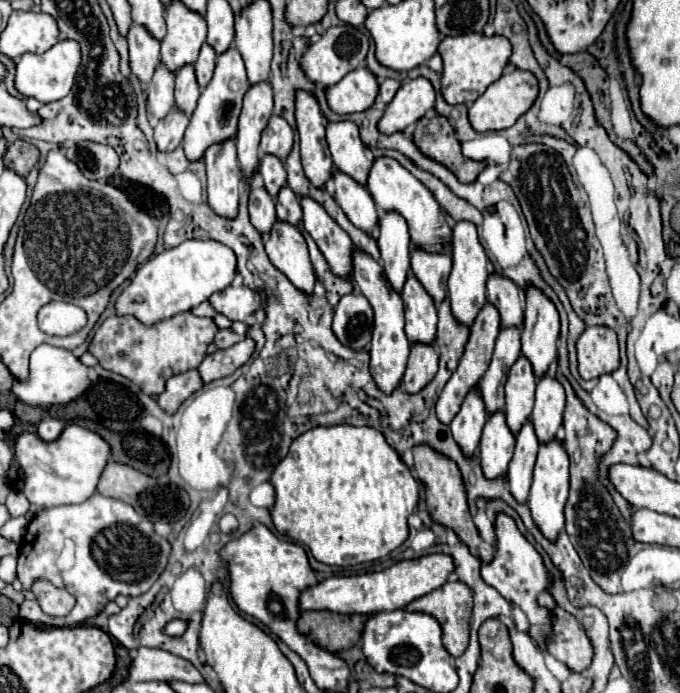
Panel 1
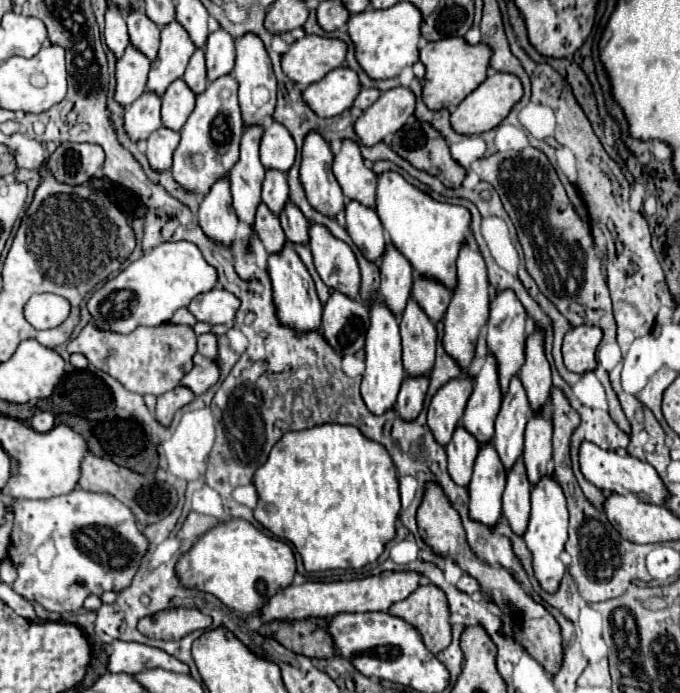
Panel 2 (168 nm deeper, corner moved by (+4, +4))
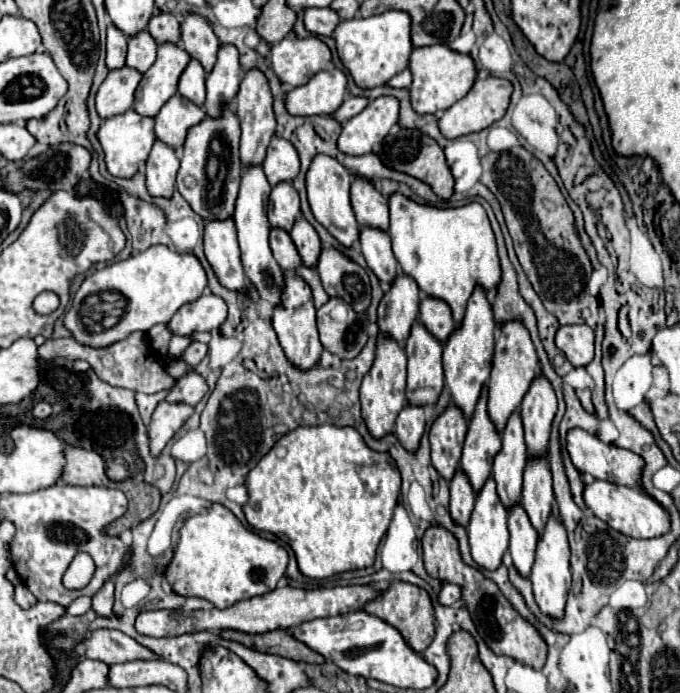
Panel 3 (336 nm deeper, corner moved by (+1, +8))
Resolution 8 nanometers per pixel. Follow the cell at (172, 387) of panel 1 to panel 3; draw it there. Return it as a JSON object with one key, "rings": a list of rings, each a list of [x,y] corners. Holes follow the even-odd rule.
{"rings":[[[165,400],[157,404],[151,416],[151,422],[147,426],[149,440],[151,440],[149,448],[153,458],[161,454],[165,444],[183,428],[183,424],[191,414],[193,414],[193,408],[187,404],[167,404]]]}

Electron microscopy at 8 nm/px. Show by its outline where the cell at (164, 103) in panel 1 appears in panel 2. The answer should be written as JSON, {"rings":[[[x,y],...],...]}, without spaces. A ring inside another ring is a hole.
{"rings":[[[146,90],[136,102],[126,106],[124,126],[132,140],[144,142],[154,130],[162,126],[160,104],[162,104],[162,98],[156,92]]]}

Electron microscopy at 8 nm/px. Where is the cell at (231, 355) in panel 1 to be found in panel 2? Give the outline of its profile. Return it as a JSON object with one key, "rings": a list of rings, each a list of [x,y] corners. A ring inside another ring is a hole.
{"rings":[[[210,360],[204,366],[194,366],[182,380],[184,386],[188,386],[196,396],[206,392],[210,386],[214,386],[220,378],[220,362]]]}

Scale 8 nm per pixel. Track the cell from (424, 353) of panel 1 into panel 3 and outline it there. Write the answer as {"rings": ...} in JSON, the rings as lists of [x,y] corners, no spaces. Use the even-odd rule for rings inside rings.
{"rings":[[[407,404],[401,414],[397,416],[397,422],[395,422],[395,438],[399,440],[399,444],[409,450],[409,452],[415,452],[419,448],[419,442],[421,442],[421,436],[423,436],[423,430],[425,430],[425,416],[423,416],[423,408],[415,408],[411,404]]]}

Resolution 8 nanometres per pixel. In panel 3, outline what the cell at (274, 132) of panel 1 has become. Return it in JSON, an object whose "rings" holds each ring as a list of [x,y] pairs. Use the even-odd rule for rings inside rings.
{"rings":[[[273,136],[267,148],[267,158],[263,162],[263,172],[271,186],[281,182],[291,182],[299,174],[299,156],[287,140],[281,136]]]}

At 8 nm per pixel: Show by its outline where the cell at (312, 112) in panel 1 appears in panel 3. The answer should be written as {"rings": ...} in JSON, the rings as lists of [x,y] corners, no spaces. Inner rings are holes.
{"rings":[[[317,156],[307,172],[307,196],[313,216],[345,248],[351,248],[361,232],[349,200],[351,182],[353,182],[351,172],[347,172],[347,168],[343,168],[343,164],[339,164],[331,156]]]}

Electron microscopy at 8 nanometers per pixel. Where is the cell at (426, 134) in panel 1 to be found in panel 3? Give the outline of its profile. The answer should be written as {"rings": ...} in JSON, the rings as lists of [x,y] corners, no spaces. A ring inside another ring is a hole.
{"rings":[[[393,128],[387,138],[383,140],[381,144],[381,150],[377,152],[377,156],[381,158],[381,162],[397,172],[405,172],[413,178],[419,178],[423,180],[425,184],[429,184],[433,188],[433,192],[447,200],[451,194],[453,194],[453,186],[455,186],[455,178],[451,176],[451,170],[447,168],[447,162],[445,162],[445,156],[443,156],[443,150],[435,144],[435,140],[431,140],[429,136],[423,136],[421,132],[407,132],[403,128]]]}

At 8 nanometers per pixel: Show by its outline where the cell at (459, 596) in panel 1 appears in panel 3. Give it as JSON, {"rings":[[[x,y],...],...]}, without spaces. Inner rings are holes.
{"rings":[[[391,582],[375,600],[367,602],[363,606],[363,610],[371,616],[381,618],[383,622],[387,622],[389,626],[393,626],[403,638],[405,642],[415,650],[415,652],[423,652],[423,648],[427,648],[427,644],[431,644],[433,636],[435,636],[435,616],[433,616],[433,604],[431,598],[425,590],[407,584],[407,582]]]}

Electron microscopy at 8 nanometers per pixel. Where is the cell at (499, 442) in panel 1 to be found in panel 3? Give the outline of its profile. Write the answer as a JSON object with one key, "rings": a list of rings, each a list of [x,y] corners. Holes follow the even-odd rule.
{"rings":[[[487,480],[475,500],[467,536],[473,560],[485,570],[497,570],[509,548],[509,530],[507,512],[503,512],[503,504],[499,504],[499,496],[495,496],[493,480]]]}

